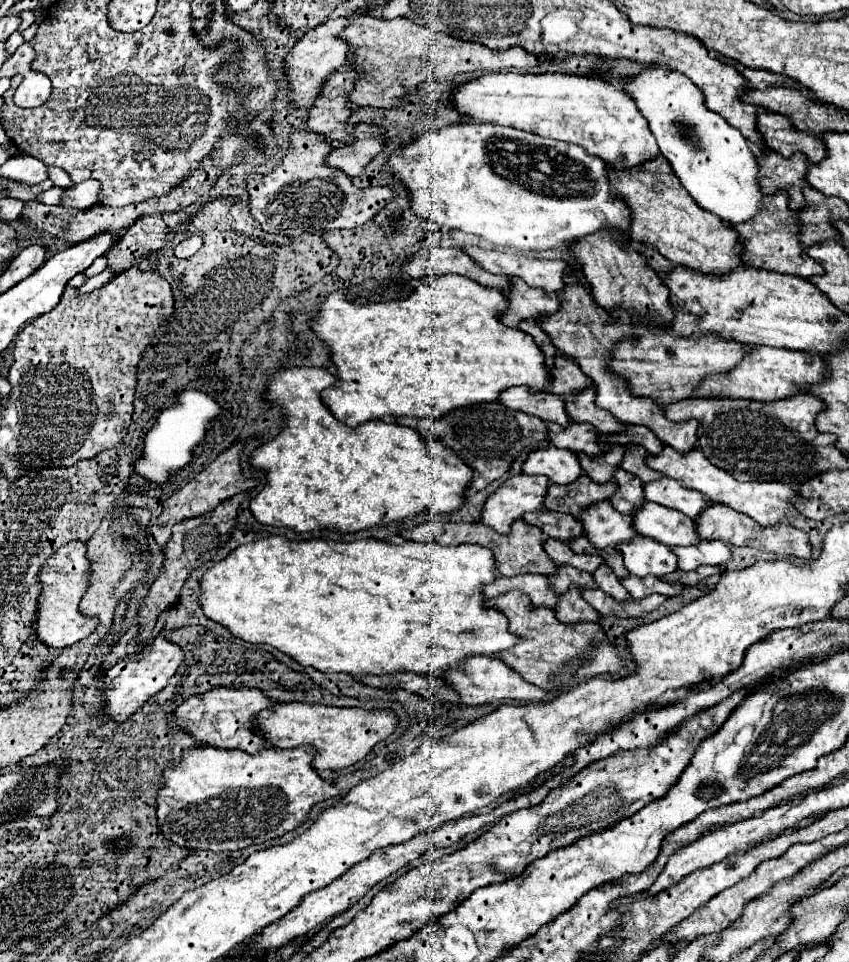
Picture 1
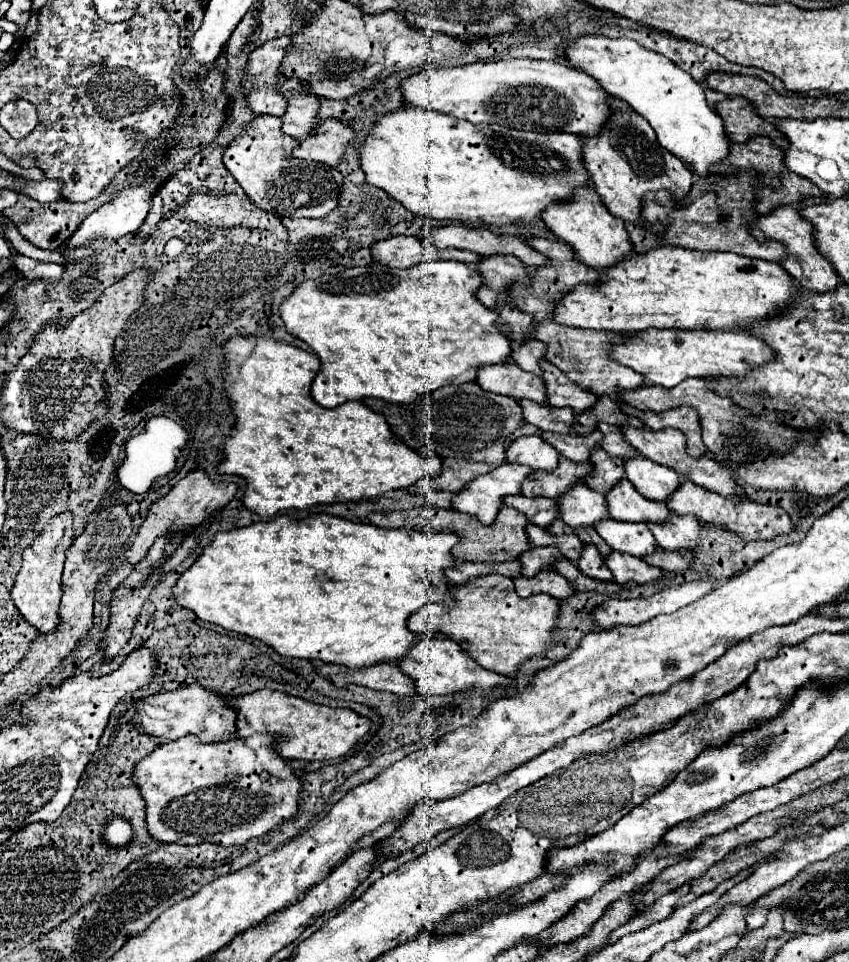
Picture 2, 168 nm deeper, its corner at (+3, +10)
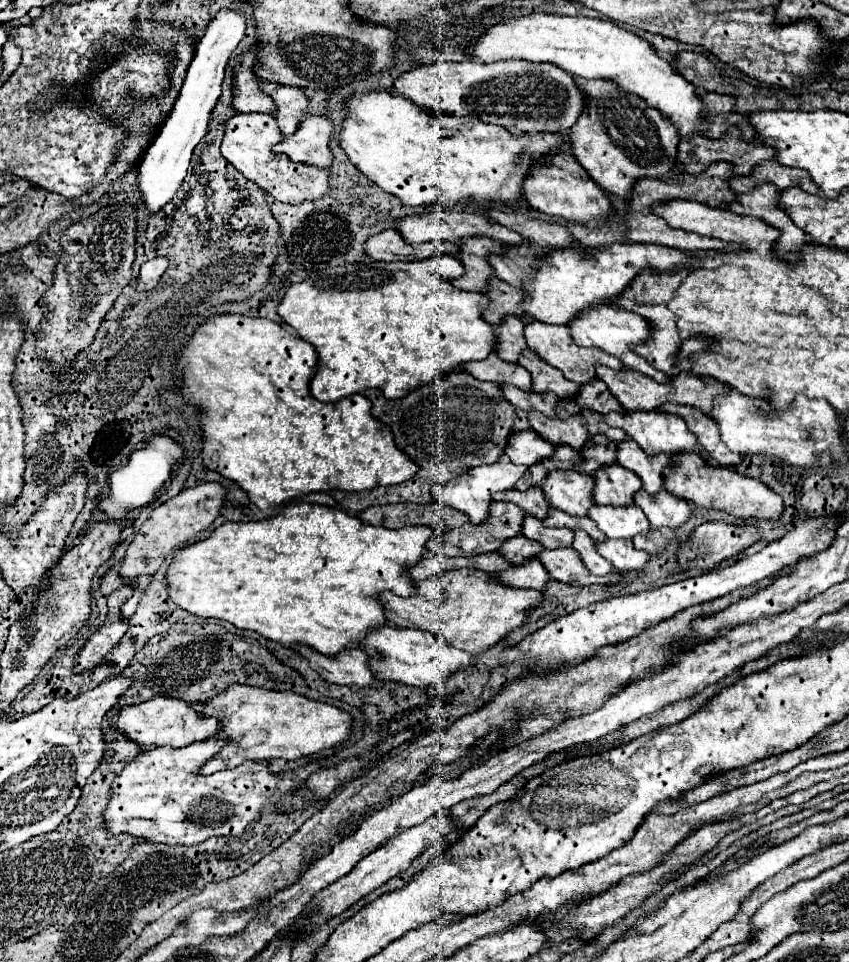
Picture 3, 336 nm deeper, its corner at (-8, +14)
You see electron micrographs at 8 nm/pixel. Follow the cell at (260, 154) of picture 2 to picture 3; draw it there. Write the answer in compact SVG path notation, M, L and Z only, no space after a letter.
M236 113L232 119L226 121L220 151L224 159L232 163L246 179L254 181L260 189L268 191L282 203L302 203L306 199L324 197L324 193L328 193L328 171L312 165L292 163L288 157L272 153L272 147L278 141L282 141L282 133L272 115Z

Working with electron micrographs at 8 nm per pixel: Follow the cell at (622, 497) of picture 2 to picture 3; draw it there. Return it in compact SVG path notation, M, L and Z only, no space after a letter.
M618 463L608 465L608 469L600 469L600 473L594 473L594 481L596 489L592 489L592 495L596 497L598 505L632 505L634 493L642 487L640 477L620 467Z

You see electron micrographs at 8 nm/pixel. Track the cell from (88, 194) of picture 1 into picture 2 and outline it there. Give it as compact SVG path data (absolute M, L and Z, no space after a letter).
M49 179L31 181L27 187L21 185L15 191L17 193L27 193L31 199L41 201L41 203L53 203L53 201L63 199L61 197L61 181L49 181Z

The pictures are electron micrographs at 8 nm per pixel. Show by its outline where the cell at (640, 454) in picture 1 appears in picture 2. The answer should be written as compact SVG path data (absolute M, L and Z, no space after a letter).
M599 423L599 429L603 431L603 441L601 447L609 453L609 455L617 455L621 459L633 459L639 453L625 441L623 431L615 425L607 425L607 423Z

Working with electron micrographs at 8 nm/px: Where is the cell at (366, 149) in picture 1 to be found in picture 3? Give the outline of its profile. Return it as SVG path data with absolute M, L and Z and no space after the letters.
M304 115L304 121L300 121L296 133L284 137L276 147L272 147L272 151L288 155L294 163L326 167L332 163L332 153L328 147L330 133L332 121L326 117Z

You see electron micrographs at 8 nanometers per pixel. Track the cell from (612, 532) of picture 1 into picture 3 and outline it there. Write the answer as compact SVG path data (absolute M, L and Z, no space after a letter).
M556 469L556 473L548 473L542 485L548 503L574 517L584 517L594 505L592 487L594 479L574 469Z

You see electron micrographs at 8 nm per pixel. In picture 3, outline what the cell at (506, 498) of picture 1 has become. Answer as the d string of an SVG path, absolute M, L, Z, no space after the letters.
M496 461L492 465L480 465L476 469L470 469L468 473L462 473L460 477L452 479L452 481L446 481L444 485L434 485L432 487L432 495L440 501L440 503L446 503L462 513L466 513L470 517L470 521L474 525L478 525L480 521L484 521L488 517L488 505L492 501L492 495L498 493L498 491L506 491L506 489L512 489L516 485L516 481L526 473L526 465L514 465L512 461Z

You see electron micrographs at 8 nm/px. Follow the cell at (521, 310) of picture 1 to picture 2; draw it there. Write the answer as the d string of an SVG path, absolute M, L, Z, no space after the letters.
M511 255L485 257L477 269L483 277L483 285L477 291L477 299L489 309L497 309L499 295L503 295L503 291L509 291L509 285L529 283L529 267L525 267L525 263Z

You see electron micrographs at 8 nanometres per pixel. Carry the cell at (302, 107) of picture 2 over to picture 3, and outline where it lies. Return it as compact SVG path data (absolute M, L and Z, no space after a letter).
M262 81L260 89L276 101L274 117L276 117L276 123L278 123L282 135L294 133L300 119L306 113L306 105L308 105L306 95L302 95L302 91L296 89L296 87L274 85L274 83L268 83L268 81Z

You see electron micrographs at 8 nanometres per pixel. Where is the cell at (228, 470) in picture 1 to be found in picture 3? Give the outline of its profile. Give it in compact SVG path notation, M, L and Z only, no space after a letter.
M200 483L192 489L180 491L176 497L162 503L160 507L156 507L150 513L146 523L140 527L140 531L136 533L136 537L128 545L128 551L126 551L126 555L122 559L122 565L118 569L118 575L122 577L122 583L134 587L132 597L120 609L120 615L124 619L132 617L132 613L136 611L138 601L140 601L140 597L142 597L148 581L150 581L150 577L160 569L160 565L166 561L166 557L170 553L174 553L176 549L180 549L182 545L186 545L186 541L192 539L196 533L200 533L200 531L204 531L212 525L212 521L218 517L218 511L224 503L224 495L226 495L226 489L222 485L218 485L218 483Z

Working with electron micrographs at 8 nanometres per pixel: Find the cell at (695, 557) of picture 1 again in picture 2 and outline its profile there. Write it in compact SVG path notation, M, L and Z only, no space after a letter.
M675 515L669 517L669 521L665 521L663 525L657 523L647 523L651 533L655 535L657 543L661 545L661 549L665 551L693 551L699 545L699 531L701 531L701 523L693 517L693 515Z

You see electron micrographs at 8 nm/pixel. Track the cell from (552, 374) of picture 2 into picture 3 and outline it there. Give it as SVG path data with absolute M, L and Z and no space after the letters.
M524 349L524 353L520 353L518 365L522 365L524 369L530 371L530 375L532 375L532 391L536 391L536 393L550 391L550 393L556 393L560 399L564 399L564 397L574 397L578 393L578 389L580 389L580 385L576 385L574 381L564 379L564 375L558 369L544 363L530 349Z

